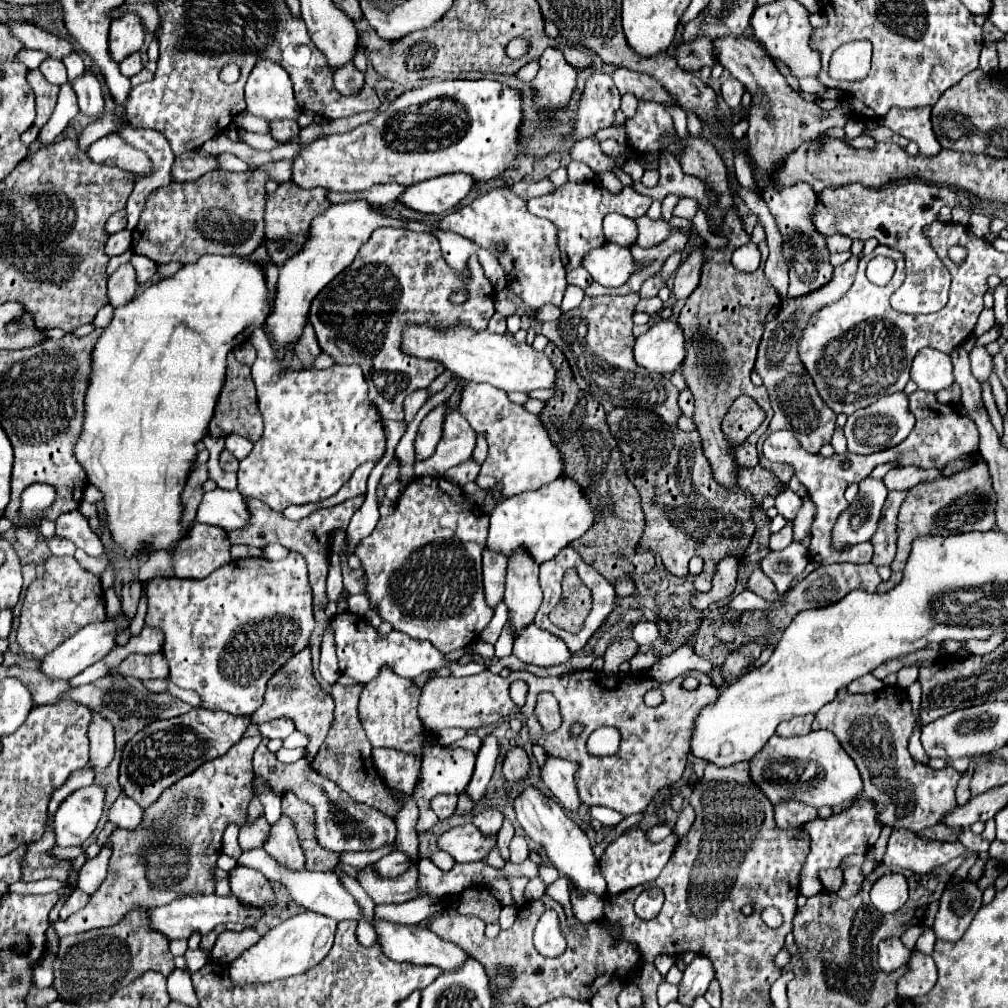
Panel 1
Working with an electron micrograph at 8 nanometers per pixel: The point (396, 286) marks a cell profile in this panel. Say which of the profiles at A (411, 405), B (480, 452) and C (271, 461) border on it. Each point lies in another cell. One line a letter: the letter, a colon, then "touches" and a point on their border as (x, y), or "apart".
A: touches (405, 397)
B: apart
C: touches (367, 386)

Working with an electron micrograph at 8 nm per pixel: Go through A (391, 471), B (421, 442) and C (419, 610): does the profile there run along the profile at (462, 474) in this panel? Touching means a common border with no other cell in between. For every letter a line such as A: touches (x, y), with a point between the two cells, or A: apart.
A: apart
B: apart
C: touches (452, 482)

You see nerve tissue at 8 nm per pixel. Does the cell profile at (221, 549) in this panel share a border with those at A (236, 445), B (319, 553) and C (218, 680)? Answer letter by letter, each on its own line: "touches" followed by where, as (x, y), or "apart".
A: apart
B: touches (227, 537)
C: touches (202, 578)

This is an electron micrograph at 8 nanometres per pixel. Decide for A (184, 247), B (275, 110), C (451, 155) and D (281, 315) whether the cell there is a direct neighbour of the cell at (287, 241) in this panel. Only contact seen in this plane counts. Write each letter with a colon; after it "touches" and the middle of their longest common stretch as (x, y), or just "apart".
A: touches (264, 222)
B: apart
C: touches (309, 188)
D: touches (308, 234)

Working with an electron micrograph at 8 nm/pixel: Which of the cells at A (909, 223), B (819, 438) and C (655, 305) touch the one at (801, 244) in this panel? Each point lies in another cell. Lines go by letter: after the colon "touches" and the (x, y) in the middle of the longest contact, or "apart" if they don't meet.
A: touches (813, 221)
B: touches (812, 290)
C: apart

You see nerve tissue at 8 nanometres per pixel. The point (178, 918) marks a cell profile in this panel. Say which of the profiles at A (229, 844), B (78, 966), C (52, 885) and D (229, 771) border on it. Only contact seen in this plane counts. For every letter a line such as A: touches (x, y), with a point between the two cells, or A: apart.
A: apart
B: touches (155, 929)
C: apart
D: touches (162, 905)

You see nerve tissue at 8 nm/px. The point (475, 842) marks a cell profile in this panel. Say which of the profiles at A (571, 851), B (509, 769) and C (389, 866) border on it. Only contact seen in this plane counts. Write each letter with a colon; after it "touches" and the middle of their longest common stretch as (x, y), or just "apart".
A: apart
B: apart
C: apart

